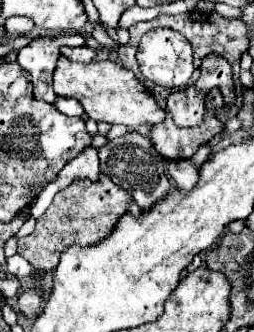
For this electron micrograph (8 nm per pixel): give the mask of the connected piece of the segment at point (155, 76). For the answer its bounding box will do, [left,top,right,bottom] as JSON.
[137,28,193,88]

